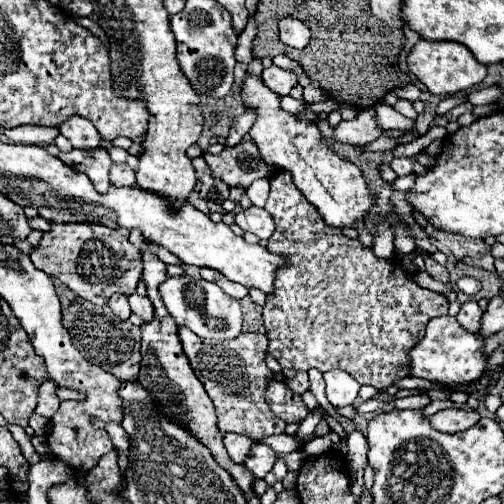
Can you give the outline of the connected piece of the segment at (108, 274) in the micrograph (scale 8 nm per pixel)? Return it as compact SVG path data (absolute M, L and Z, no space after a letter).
M50 224L50 230L42 232L40 244L32 250L30 260L38 270L58 278L80 298L100 306L116 292L134 294L142 276L142 254L128 242L128 232L124 228L104 228L102 224Z

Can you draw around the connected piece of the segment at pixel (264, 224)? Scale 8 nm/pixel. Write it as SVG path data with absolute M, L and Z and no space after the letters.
M250 206L250 208L244 208L242 212L238 212L236 224L242 230L254 232L258 238L264 238L264 240L270 238L270 234L274 232L272 216L264 208L258 208L258 206Z

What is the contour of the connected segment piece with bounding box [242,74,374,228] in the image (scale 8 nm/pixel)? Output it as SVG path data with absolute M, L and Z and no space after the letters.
M250 74L246 76L242 86L242 96L248 108L258 110L258 118L250 128L250 136L258 146L260 156L264 158L266 164L288 170L294 178L294 184L300 188L306 200L318 208L320 216L330 226L336 228L354 226L356 220L366 218L374 196L368 190L360 168L348 162L346 158L334 154L328 146L324 146L320 140L320 130L316 128L314 122L298 120L294 118L294 114L284 112L280 108L280 96L270 92L258 76L250 76Z

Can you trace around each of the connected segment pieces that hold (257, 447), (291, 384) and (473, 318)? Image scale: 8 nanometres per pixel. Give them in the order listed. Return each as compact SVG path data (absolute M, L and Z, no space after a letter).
M256 442L256 444L252 444L252 448L250 448L250 452L248 452L246 460L244 460L244 466L246 466L256 478L264 478L264 476L272 470L274 462L276 462L274 450L272 450L270 446L266 446L266 444Z
M298 372L298 376L296 378L286 378L284 380L286 384L288 384L288 388L292 388L294 392L298 392L298 394L304 394L306 390L308 390L308 374L306 372Z
M470 300L470 302L464 302L464 304L462 304L456 320L458 320L466 330L478 330L480 316L482 316L482 310L480 310L478 302Z

